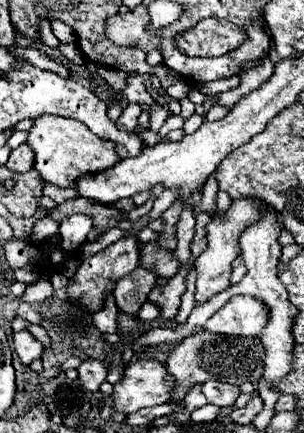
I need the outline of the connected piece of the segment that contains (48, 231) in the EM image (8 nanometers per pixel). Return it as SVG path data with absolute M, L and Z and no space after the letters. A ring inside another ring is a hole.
M41 219L41 221L37 221L35 223L35 227L33 227L33 235L29 237L29 243L33 243L33 245L37 245L37 243L43 243L45 239L49 239L49 237L53 237L53 235L57 235L59 233L59 223L55 223L53 219Z

